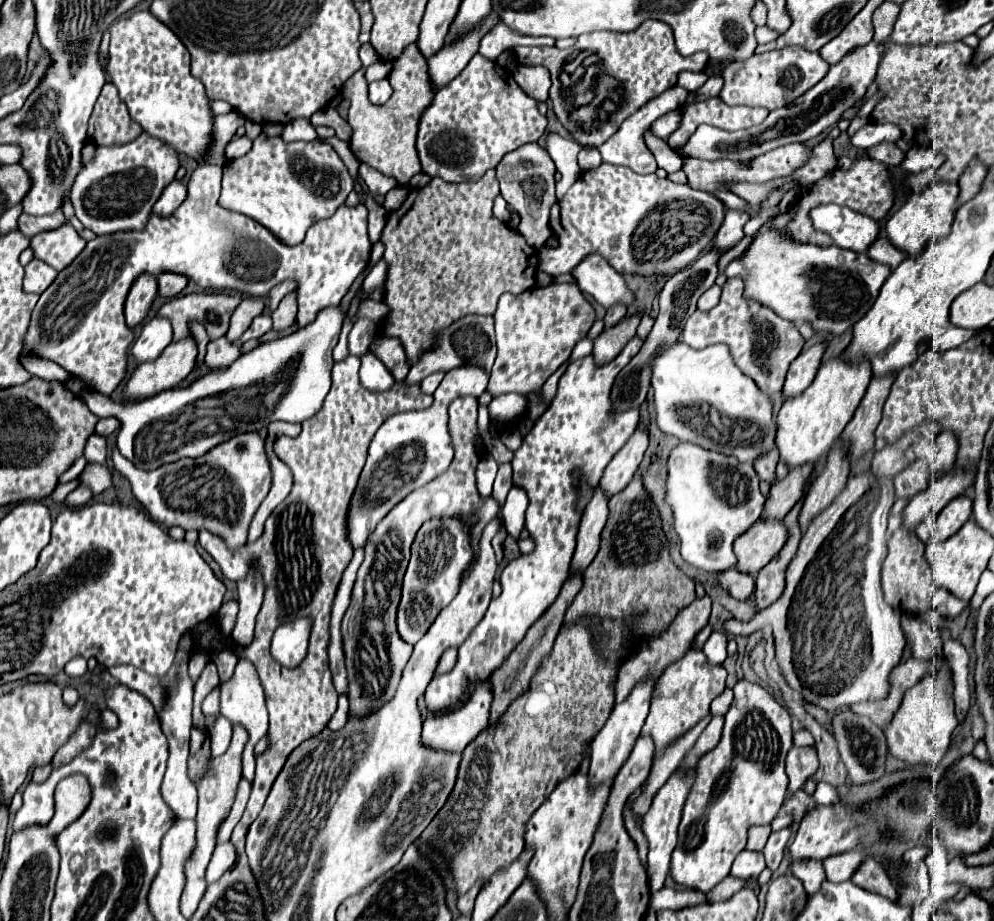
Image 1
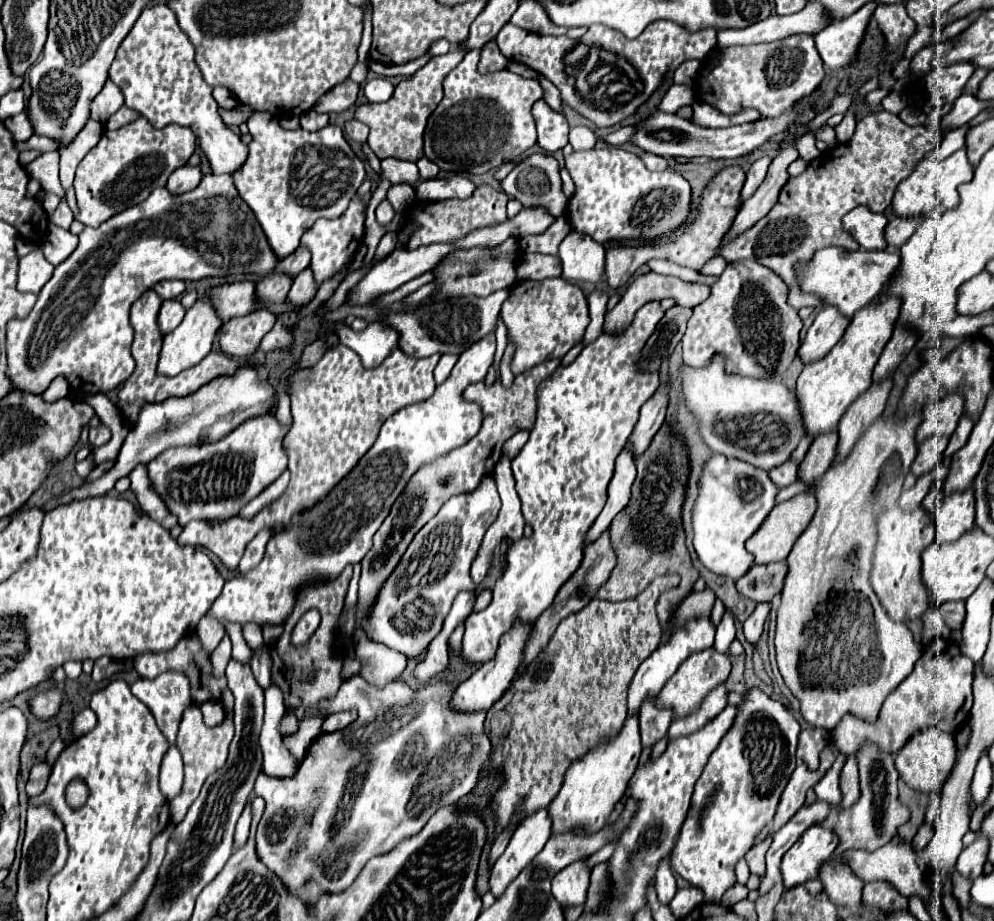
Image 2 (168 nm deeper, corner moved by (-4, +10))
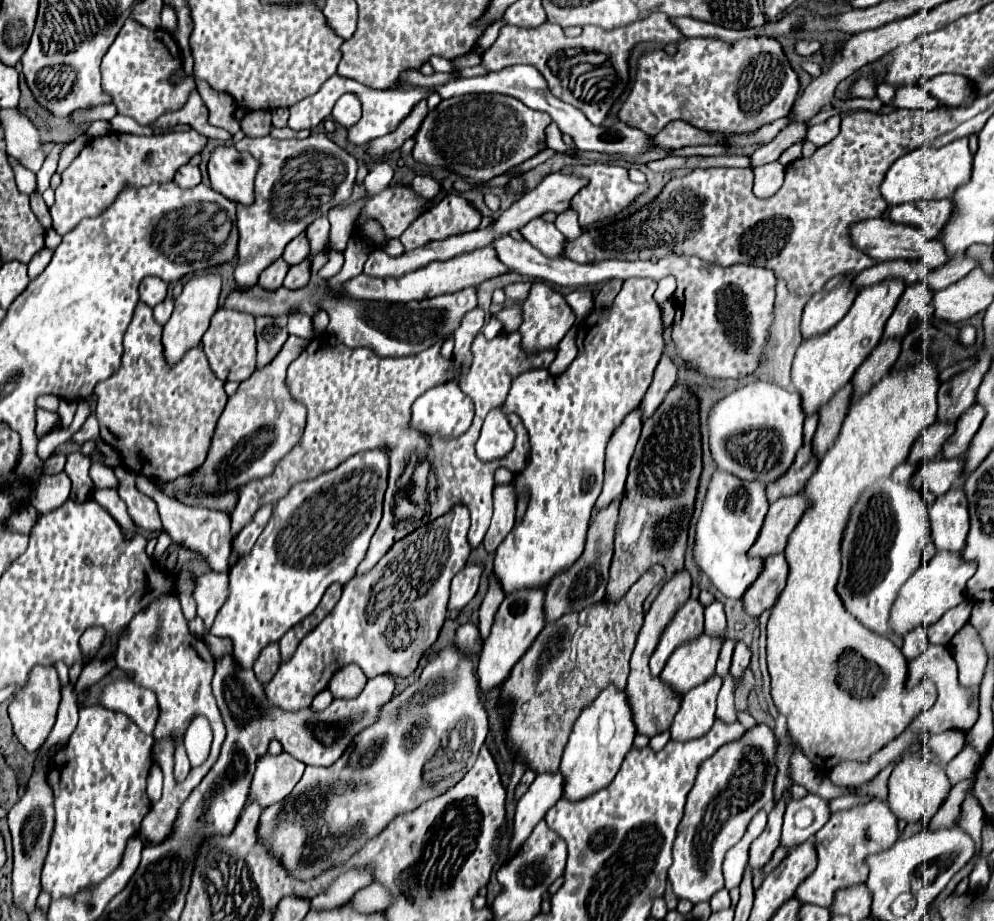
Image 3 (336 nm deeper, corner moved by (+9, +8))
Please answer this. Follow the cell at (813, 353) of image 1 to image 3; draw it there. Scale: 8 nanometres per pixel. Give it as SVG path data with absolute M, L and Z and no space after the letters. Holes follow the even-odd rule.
M854 274L850 276L834 276L834 280L830 280L822 292L818 292L818 296L812 296L812 300L806 304L804 314L802 314L802 324L800 324L800 332L802 338L814 338L818 334L826 334L830 328L834 328L850 310L856 292L850 288L850 280L854 278Z

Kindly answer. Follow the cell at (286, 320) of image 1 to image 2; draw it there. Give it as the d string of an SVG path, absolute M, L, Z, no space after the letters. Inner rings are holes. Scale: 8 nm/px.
M305 268L301 274L295 276L295 282L289 290L287 300L303 306L303 304L309 304L315 298L315 292L317 292L317 284L313 280L313 272L311 272L311 268Z

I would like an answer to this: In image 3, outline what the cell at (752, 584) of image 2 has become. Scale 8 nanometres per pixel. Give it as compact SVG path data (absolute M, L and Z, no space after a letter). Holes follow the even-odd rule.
M784 554L764 558L758 580L754 580L754 584L746 590L746 596L742 596L744 610L754 618L758 618L764 610L770 610L786 584L786 576L788 564L784 560Z

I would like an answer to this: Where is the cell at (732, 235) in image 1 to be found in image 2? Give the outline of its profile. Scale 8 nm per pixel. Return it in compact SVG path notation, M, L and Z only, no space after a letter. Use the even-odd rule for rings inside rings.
M763 156L763 158L759 158L759 160L755 160L755 162L751 164L751 168L749 168L749 172L747 172L745 186L743 186L743 190L741 190L741 200L747 200L747 198L759 188L759 184L765 180L765 174L767 174L767 168L769 168L771 160L773 160L771 156Z

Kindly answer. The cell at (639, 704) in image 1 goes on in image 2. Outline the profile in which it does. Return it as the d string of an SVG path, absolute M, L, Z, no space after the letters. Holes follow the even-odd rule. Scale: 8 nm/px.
M701 616L701 618L693 618L693 620L687 620L683 626L679 626L673 636L669 638L669 642L661 644L637 670L633 682L631 682L631 690L629 690L629 714L635 714L639 712L639 706L643 702L643 698L647 696L655 696L661 692L663 684L677 672L679 664L693 652L699 652L699 650L705 650L705 648L711 648L713 646L713 640L715 640L715 626L711 622L709 616Z

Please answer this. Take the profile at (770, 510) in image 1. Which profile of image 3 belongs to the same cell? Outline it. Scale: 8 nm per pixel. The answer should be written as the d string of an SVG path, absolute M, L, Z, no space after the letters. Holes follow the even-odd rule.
M846 384L846 388L842 388L826 406L822 406L822 410L818 412L820 414L820 420L818 420L818 428L816 428L816 434L814 434L814 440L812 440L812 448L814 448L814 454L818 458L822 458L828 448L834 444L838 432L840 432L840 426L846 418L846 412L848 412L848 400L852 396L852 384Z

